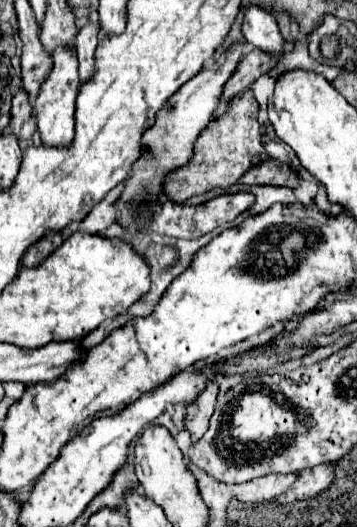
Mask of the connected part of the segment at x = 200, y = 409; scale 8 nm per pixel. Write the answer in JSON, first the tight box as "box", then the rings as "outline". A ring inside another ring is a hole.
{"box":[186,384,218,440],"outline":[[[218,384],[212,386],[212,390],[208,390],[208,394],[204,394],[204,398],[200,398],[200,402],[194,402],[192,406],[188,406],[188,418],[186,418],[186,428],[192,434],[192,440],[198,440],[204,430],[208,428],[208,420],[214,412],[214,402],[216,402],[216,394],[218,394]]]}

